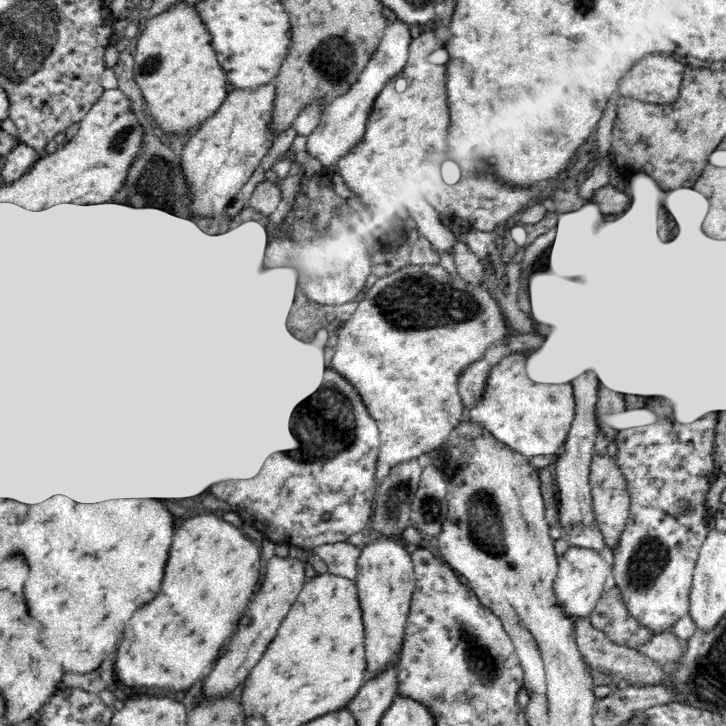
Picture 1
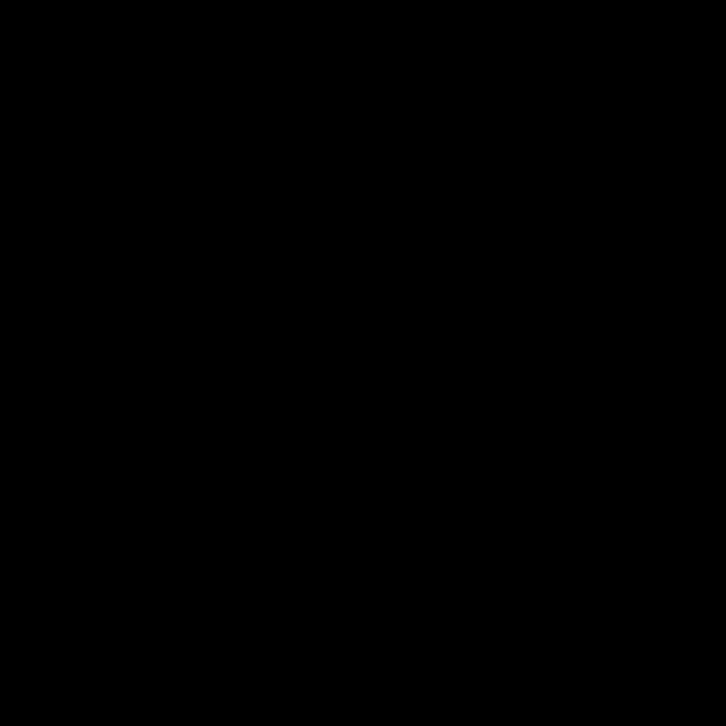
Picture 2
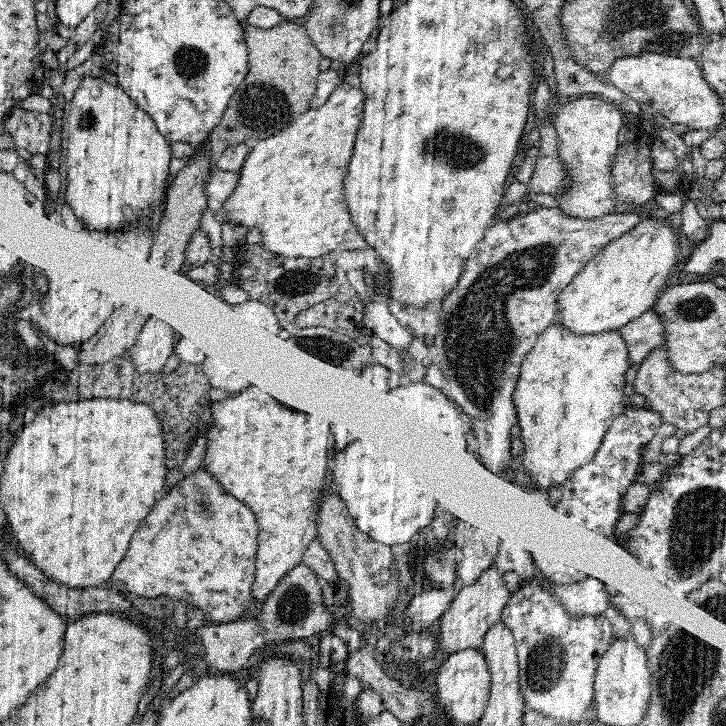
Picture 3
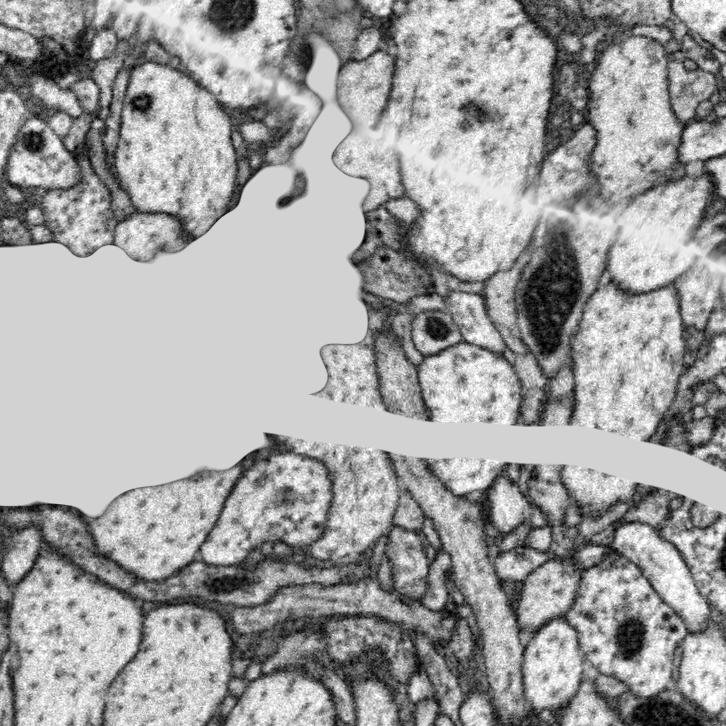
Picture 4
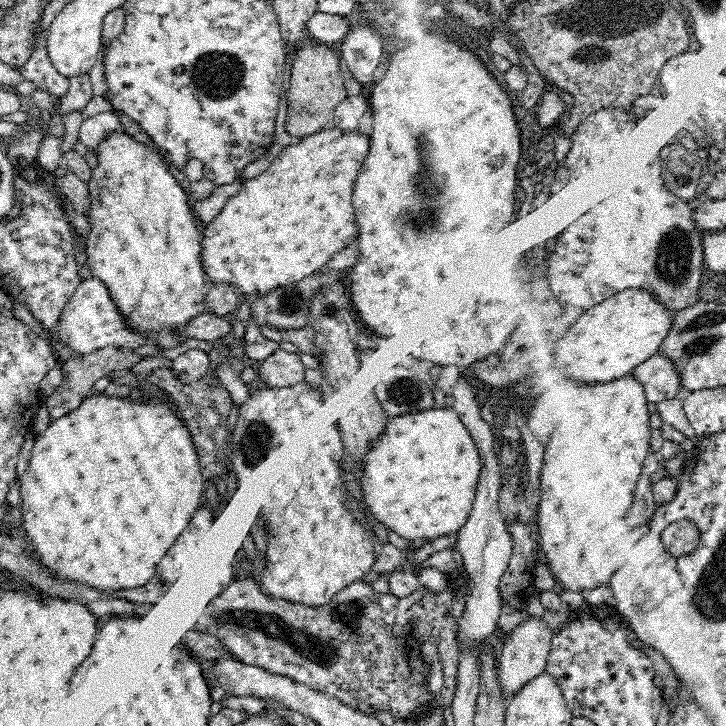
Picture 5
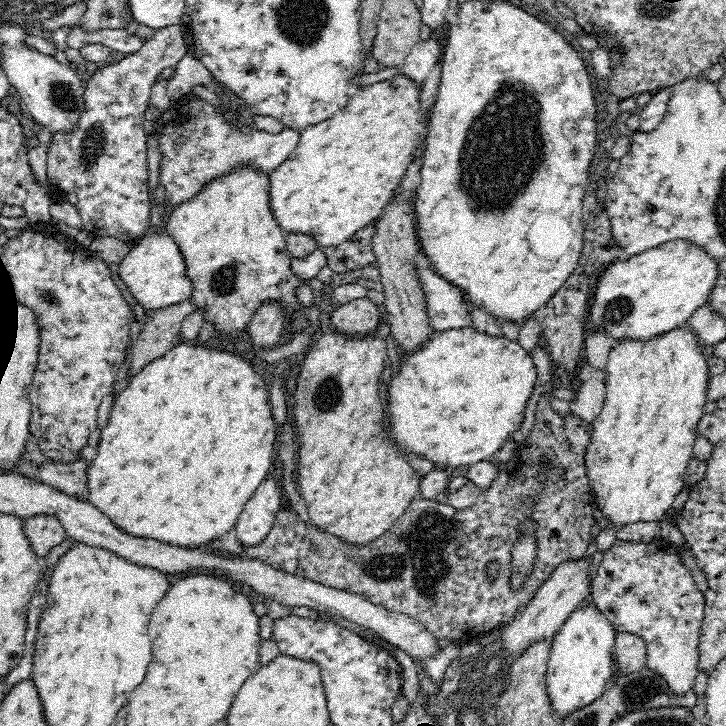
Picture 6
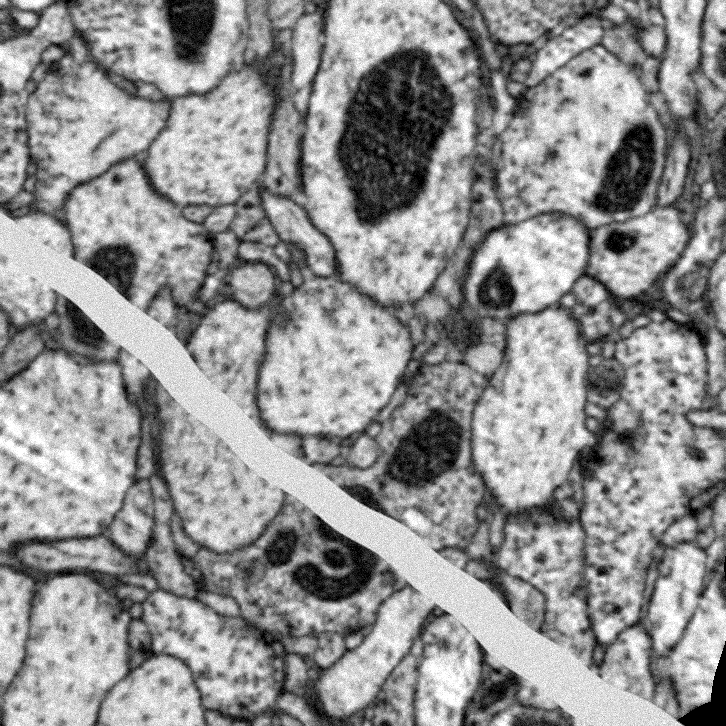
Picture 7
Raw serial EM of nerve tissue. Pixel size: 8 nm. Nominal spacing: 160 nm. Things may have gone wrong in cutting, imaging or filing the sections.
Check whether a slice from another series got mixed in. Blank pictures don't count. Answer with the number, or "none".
none

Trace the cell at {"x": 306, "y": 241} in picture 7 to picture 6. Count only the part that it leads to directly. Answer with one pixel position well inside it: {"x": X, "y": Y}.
{"x": 449, "y": 309}

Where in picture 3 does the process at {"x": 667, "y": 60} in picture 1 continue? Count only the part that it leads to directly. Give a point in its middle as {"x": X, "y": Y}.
{"x": 588, "y": 128}

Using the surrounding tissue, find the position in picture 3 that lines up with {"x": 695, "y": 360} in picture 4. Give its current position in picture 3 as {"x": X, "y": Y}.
{"x": 627, "y": 414}

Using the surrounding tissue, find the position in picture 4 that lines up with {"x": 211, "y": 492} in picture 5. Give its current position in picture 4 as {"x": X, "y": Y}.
{"x": 245, "y": 479}

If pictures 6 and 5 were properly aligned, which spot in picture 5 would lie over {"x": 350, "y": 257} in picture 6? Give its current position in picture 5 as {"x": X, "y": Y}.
{"x": 271, "y": 319}

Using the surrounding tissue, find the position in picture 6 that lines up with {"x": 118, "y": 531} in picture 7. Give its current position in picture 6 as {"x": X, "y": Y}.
{"x": 238, "y": 540}

